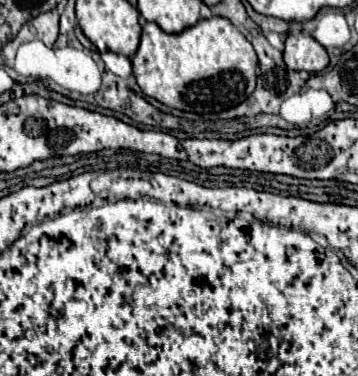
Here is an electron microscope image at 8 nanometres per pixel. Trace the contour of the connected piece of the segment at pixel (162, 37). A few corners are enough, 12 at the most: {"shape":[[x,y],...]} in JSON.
{"shape":[[222,16],[178,34],[146,22],[130,62],[146,96],[234,108],[256,52]]}

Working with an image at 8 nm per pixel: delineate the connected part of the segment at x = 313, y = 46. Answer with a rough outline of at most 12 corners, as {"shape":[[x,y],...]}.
{"shape":[[304,32],[288,34],[290,70],[322,72],[326,50]]}

